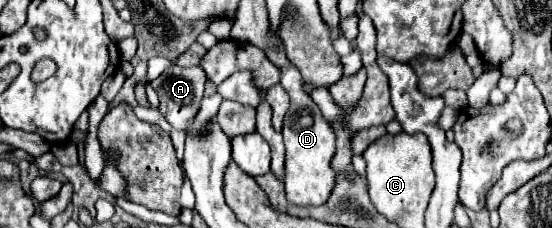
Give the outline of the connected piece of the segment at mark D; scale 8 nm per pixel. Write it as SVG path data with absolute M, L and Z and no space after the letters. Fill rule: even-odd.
M284 50L278 54L266 52L266 56L280 66L282 80L280 84L290 94L290 110L284 116L284 146L286 146L286 162L284 162L284 186L286 198L298 206L320 206L328 200L334 188L334 172L330 168L330 160L334 156L334 132L332 126L324 120L320 108L312 102L312 98L302 88L300 72L288 62Z

